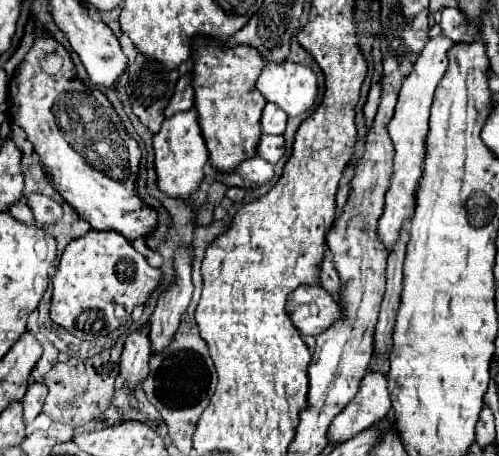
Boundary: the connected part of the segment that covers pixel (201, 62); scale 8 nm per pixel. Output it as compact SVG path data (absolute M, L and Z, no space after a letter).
M197 38L197 50L193 50L193 78L195 110L199 114L199 128L205 138L209 160L219 170L233 170L245 158L255 154L255 146L261 136L261 112L267 104L261 92L255 88L255 80L265 68L265 60L253 50L253 46L225 48L221 42L205 42Z

